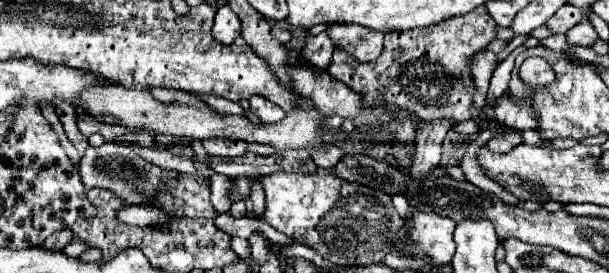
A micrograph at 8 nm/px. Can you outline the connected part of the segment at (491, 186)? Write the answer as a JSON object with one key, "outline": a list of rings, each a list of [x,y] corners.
{"outline":[[[468,146],[461,159],[460,166],[466,176],[467,181],[477,186],[480,190],[492,193],[508,205],[517,206],[519,201],[502,186],[488,178],[478,164],[477,152],[480,146]]]}

